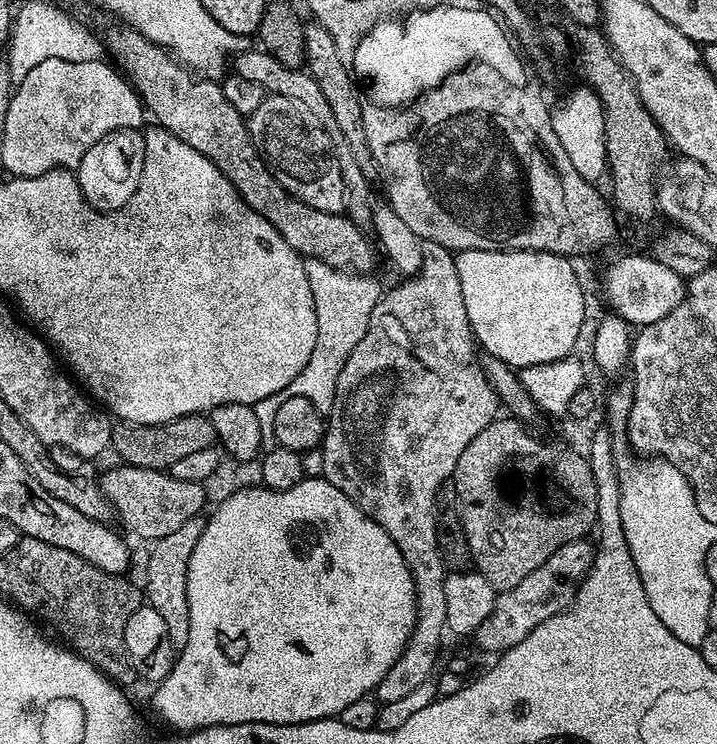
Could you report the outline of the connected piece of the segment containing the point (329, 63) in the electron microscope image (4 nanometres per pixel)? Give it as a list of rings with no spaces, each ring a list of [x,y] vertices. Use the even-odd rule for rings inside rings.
[[[309,23],[304,29],[306,70],[318,82],[322,95],[330,105],[338,126],[342,129],[342,135],[346,137],[346,146],[350,146],[350,154],[354,154],[354,162],[358,162],[358,170],[369,182],[375,181],[378,176],[376,159],[370,154],[370,146],[366,142],[366,126],[362,122],[362,99],[361,89],[354,79],[345,59],[341,56],[334,38],[321,24]]]

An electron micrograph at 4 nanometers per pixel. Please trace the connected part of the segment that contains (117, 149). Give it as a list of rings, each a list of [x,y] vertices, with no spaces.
[[[139,129],[111,131],[99,139],[83,156],[76,169],[79,188],[89,205],[100,211],[120,209],[137,189],[144,169],[144,136]]]

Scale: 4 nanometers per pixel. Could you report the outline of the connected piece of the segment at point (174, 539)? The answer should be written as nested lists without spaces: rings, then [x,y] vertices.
[[[203,515],[190,518],[178,530],[166,534],[166,538],[155,541],[148,552],[148,565],[144,568],[147,607],[158,610],[166,625],[170,642],[177,650],[186,646],[186,638],[190,638],[190,606],[186,602],[186,570],[190,566],[190,554],[194,554],[194,546],[198,546],[198,538],[202,538],[205,517]]]

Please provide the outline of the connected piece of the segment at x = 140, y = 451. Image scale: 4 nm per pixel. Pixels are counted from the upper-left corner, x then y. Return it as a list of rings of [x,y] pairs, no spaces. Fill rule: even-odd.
[[[207,415],[183,416],[161,424],[130,424],[116,422],[112,425],[111,451],[116,451],[117,461],[135,468],[169,470],[174,464],[191,453],[197,453],[217,443],[216,431]]]

